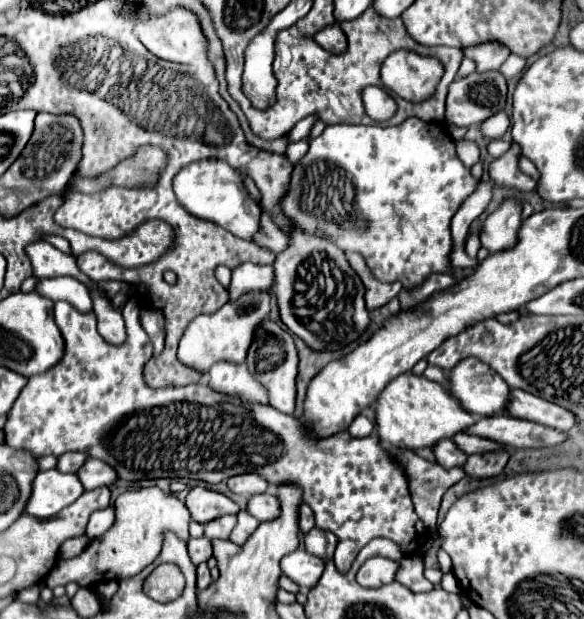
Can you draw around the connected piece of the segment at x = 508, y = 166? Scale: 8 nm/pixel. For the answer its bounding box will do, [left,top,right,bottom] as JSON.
[488,145,536,191]

